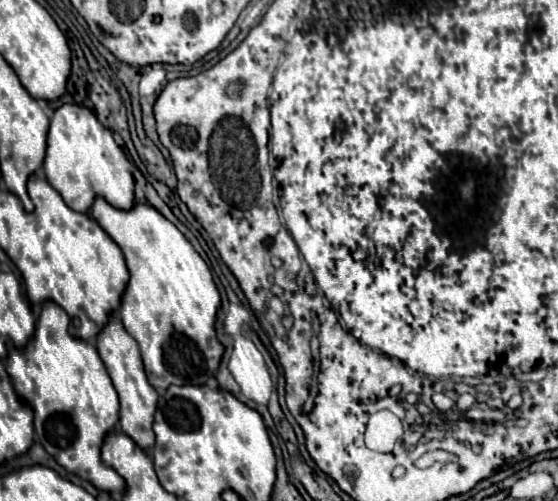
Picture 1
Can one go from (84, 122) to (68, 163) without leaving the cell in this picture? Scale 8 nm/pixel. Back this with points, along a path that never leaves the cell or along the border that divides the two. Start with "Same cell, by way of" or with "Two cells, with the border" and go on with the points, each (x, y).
Same cell, by way of (74, 143)

